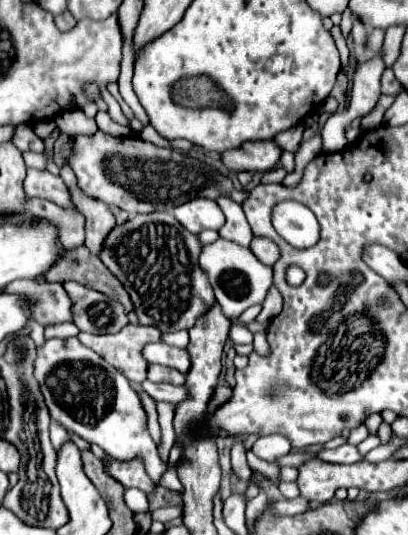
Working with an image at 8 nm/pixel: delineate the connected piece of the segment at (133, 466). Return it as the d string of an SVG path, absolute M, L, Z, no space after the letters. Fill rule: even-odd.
M106 455L104 459L104 465L106 465L106 471L112 479L116 479L118 483L122 483L126 489L130 487L136 487L140 491L144 491L146 495L154 493L156 489L156 483L150 481L148 473L144 471L144 461L140 457L132 459L132 461L114 461Z

